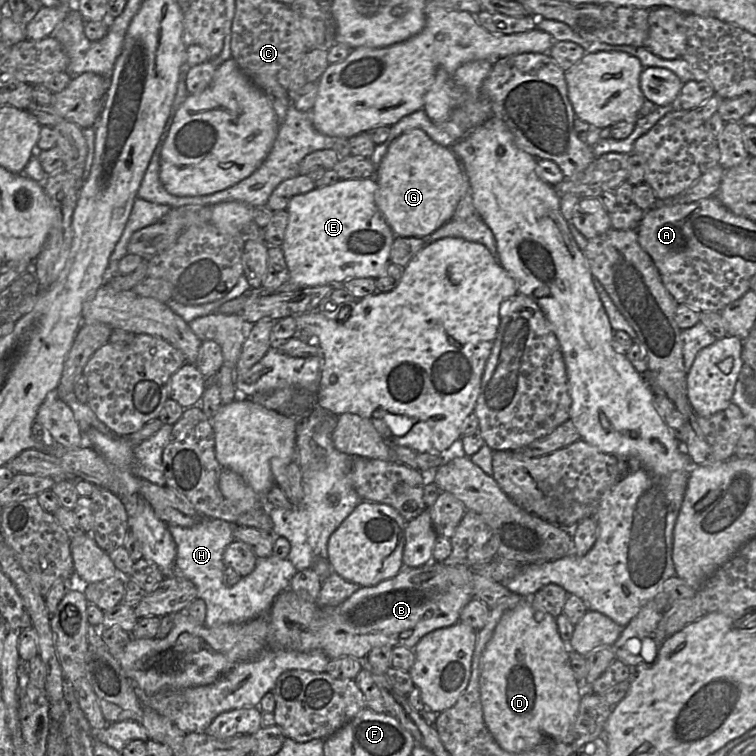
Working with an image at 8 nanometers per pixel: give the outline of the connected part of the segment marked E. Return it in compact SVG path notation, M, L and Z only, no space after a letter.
M373 178L366 179L349 179L349 180L339 180L338 182L324 187L319 187L313 189L312 191L296 195L291 198L288 207L288 225L286 227L286 232L284 236L283 244L281 245L284 258L290 273L289 281L297 284L299 287L308 288L321 285L328 285L332 281L345 282L354 278L373 278L377 279L381 276L387 265L390 263L390 250L392 243L395 239L395 235L391 228L385 221L382 213L378 209L375 203L375 193L378 189L378 184Z

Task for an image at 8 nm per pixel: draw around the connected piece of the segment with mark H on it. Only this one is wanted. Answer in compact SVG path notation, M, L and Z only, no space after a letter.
M201 516L199 521L192 527L168 525L169 531L176 544L176 558L173 566L173 575L190 580L197 588L197 598L206 603L207 612L204 625L209 628L223 624L241 624L267 614L275 598L290 587L290 581L297 569L287 559L281 559L275 555L261 558L257 557L254 570L247 576L241 576L234 586L227 586L223 580L225 564L223 554L226 547L234 540L233 531L237 524L222 519L207 518Z

